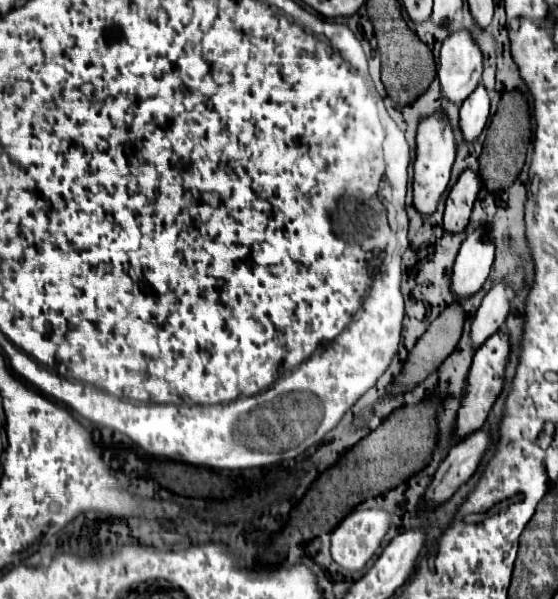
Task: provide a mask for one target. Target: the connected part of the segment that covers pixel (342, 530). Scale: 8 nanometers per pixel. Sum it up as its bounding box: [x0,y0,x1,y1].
[331,507,391,571]

